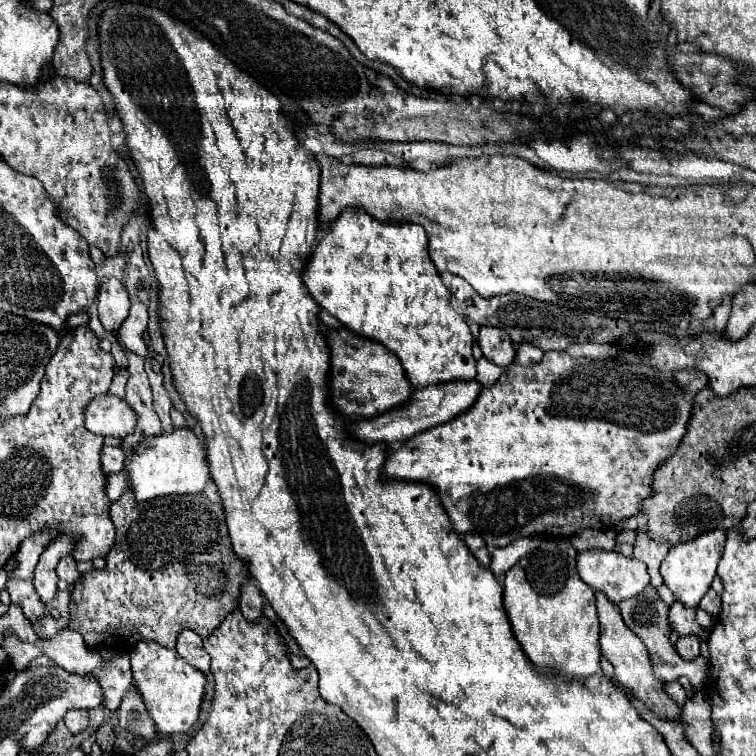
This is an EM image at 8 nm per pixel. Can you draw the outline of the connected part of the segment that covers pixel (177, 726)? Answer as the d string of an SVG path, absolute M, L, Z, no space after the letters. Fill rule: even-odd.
M140 641L132 651L132 677L134 687L142 695L146 711L156 725L156 731L164 735L188 733L198 721L206 679L202 671L188 665L174 649L166 649L156 641Z

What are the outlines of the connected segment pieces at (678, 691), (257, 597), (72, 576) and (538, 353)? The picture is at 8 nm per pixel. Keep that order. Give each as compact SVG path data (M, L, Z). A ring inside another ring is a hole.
M680 681L668 683L668 693L672 695L672 699L674 699L678 705L684 705L684 701L688 699L688 693L686 693L686 689L680 685Z
M250 581L248 585L242 585L240 611L248 621L256 621L258 617L262 617L262 593L254 581Z
M64 557L64 559L56 565L56 573L58 573L58 577L60 577L60 579L68 581L70 585L78 583L78 581L80 581L80 577L82 577L82 575L76 571L76 561L74 561L72 557Z
M522 343L516 349L516 363L520 365L536 365L538 361L542 361L542 357L544 357L544 351L532 343Z

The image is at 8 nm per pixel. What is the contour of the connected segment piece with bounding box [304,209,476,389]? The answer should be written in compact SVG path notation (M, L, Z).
M344 209L318 241L318 247L306 265L304 281L316 303L350 331L370 337L394 351L416 389L476 377L476 359L472 357L474 337L464 317L454 311L450 291L434 265L430 265L430 257L426 257L426 231L420 225L386 225L374 221L368 213L362 213L362 209Z

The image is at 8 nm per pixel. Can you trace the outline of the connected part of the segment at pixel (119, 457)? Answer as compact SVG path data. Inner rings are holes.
M104 447L102 449L102 471L106 475L120 473L124 467L124 451L120 447Z

